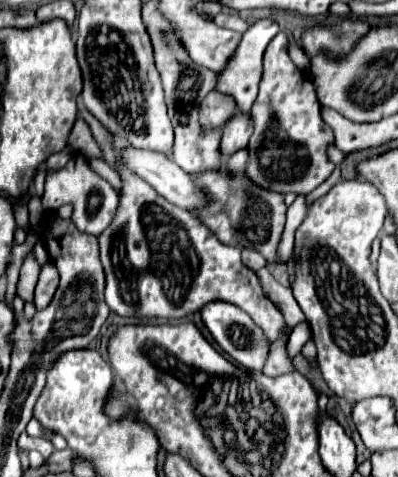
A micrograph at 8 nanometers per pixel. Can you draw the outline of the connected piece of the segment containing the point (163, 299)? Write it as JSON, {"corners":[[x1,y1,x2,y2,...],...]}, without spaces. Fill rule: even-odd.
{"corners":[[118,135,112,137,114,153,116,153,116,165,118,173,122,177,124,189,120,193,120,205,112,219,112,223,98,235,98,247,100,247,100,261,106,273,106,305,112,313,120,317,136,317,136,319,184,319,196,311,200,311,204,305,212,301,226,301,242,311,246,311,252,321,264,331,268,343,276,343,282,335,286,339,292,333,292,327,286,325,280,309,264,295,262,285,254,271,250,271,240,261,240,247,224,245,218,241,218,237,192,213,172,205,164,197,160,197,142,177,138,177,132,169,128,169,122,161,122,151,130,147,130,143]]}

